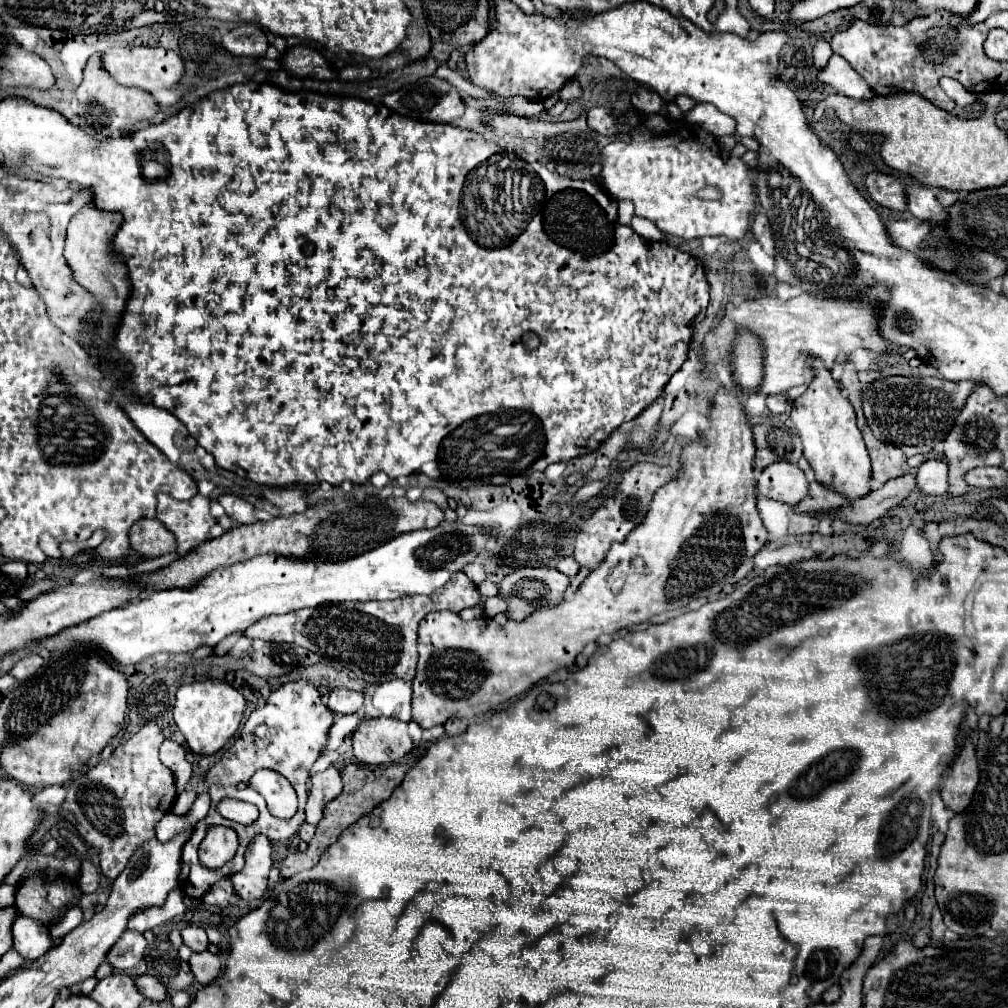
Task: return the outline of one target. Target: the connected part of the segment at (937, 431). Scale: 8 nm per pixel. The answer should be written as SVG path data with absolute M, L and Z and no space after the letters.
M887 376L863 388L863 412L867 426L883 444L901 448L907 456L927 454L927 444L945 440L957 414L961 412L971 388L977 382L949 382L939 378Z

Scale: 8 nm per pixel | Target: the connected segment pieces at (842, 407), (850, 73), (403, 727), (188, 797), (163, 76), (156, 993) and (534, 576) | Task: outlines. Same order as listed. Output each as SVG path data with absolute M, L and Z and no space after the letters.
M813 356L809 358L809 362L813 366L815 376L807 386L807 392L793 400L791 422L795 424L801 436L803 456L809 460L815 472L815 480L847 494L849 500L855 500L871 492L871 464L867 448L863 444L863 436L855 424L853 406L841 394L839 384L833 380L821 358Z
M839 54L831 56L829 64L823 68L823 72L819 72L815 82L829 84L837 92L847 94L849 98L871 98L873 96L873 90L867 86L867 82Z
M395 718L363 720L353 732L353 754L365 766L399 762L413 748L407 724Z
M185 790L185 792L177 794L177 800L175 800L175 806L171 808L171 812L173 814L187 814L187 810L195 802L195 798L197 798L197 794L191 792L191 790Z
M125 46L125 48L115 48L111 52L105 52L103 58L105 70L111 72L111 76L121 82L123 86L139 86L147 92L163 90L163 88L175 88L183 74L185 74L185 64L183 60L173 52L163 46Z
M139 976L139 978L135 978L135 986L137 986L137 990L139 990L145 998L155 1000L155 1002L165 1000L165 996L167 996L165 986L161 986L161 982L155 980L153 976Z
M517 568L501 580L497 598L507 602L505 614L509 620L525 620L537 608L561 604L567 588L569 588L569 578L557 568Z

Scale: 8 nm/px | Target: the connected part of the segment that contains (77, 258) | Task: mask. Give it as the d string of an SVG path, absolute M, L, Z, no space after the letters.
M87 206L71 218L67 226L67 244L65 244L65 258L67 258L67 264L71 266L73 278L97 298L103 310L109 312L111 326L117 324L119 314L123 312L125 300L129 296L129 282L127 282L125 266L119 258L113 256L113 250L111 250L111 240L121 228L121 224L123 224L123 216L119 212Z

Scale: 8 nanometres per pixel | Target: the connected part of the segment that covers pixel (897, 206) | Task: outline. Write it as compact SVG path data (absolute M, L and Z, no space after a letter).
M873 172L865 180L865 188L867 188L869 196L877 204L881 204L881 206L885 206L889 210L903 212L907 208L907 204L905 204L905 188L895 176Z

